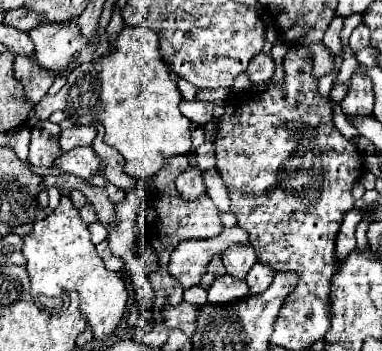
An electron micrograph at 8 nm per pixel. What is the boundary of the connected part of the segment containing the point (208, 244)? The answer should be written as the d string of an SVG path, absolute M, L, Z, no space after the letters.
M241 227L225 229L221 235L213 239L191 239L177 245L177 249L171 253L169 261L169 273L181 281L185 289L199 283L199 279L205 275L209 261L229 249L231 245L249 245L249 233Z

